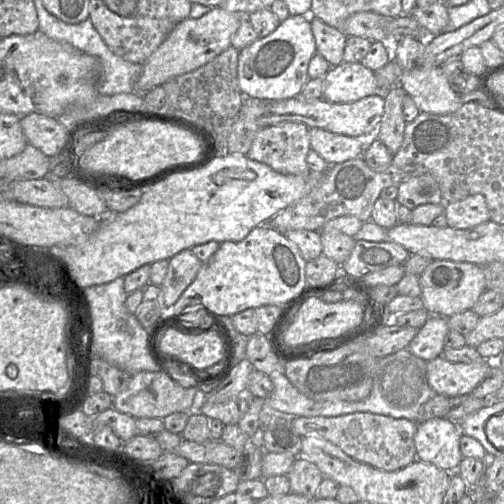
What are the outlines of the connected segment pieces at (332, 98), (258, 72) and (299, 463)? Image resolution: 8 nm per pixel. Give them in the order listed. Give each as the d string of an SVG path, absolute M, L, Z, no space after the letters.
M343 61L323 77L323 98L332 103L351 103L379 92L375 72L361 62Z
M290 15L276 30L239 51L238 84L241 92L259 99L283 100L300 95L310 79L308 66L317 53L309 15Z
M302 456L296 457L287 477L290 491L309 500L316 498L318 487L324 478L318 467Z

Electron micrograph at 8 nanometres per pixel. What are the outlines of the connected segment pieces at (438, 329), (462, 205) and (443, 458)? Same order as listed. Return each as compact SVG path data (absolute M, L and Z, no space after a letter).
M431 315L407 348L427 362L434 360L442 355L449 330L447 318Z
M480 193L444 203L444 214L447 226L456 229L468 229L490 220L486 199Z
M446 418L418 423L414 436L416 459L447 472L456 472L463 459L461 436L458 424Z

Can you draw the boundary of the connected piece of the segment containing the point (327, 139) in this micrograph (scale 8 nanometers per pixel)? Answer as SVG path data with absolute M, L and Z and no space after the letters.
M313 127L309 130L311 149L329 165L361 157L366 141L361 138L337 134Z

